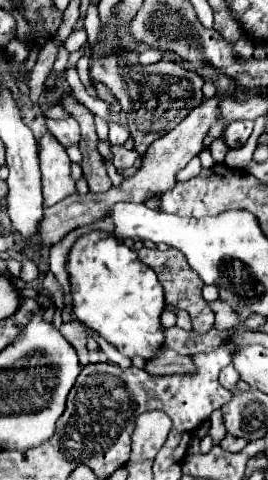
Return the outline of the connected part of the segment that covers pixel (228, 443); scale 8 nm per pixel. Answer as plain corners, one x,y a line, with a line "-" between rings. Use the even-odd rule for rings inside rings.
225,435
225,439
221,441
221,447
223,447
225,451
231,451
231,453
239,453
245,445
247,445
245,439
237,439
237,437
233,437
233,435

